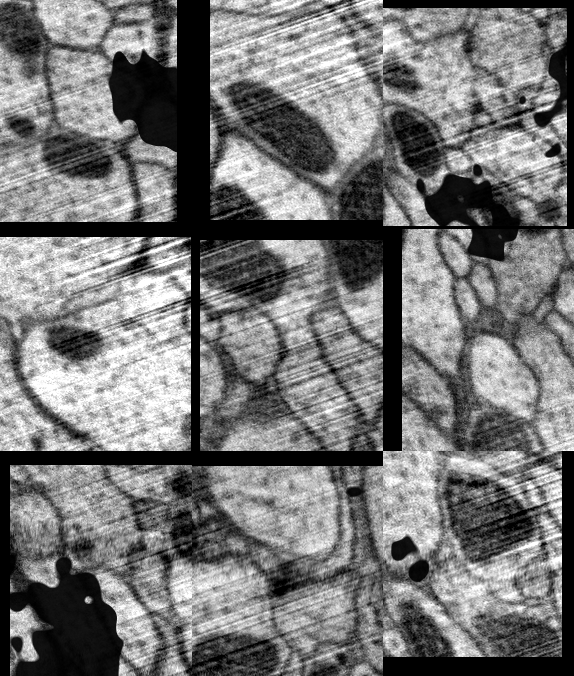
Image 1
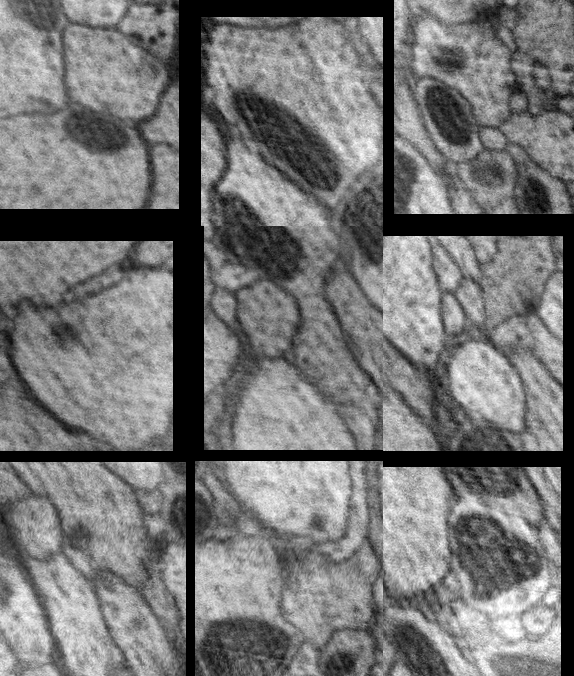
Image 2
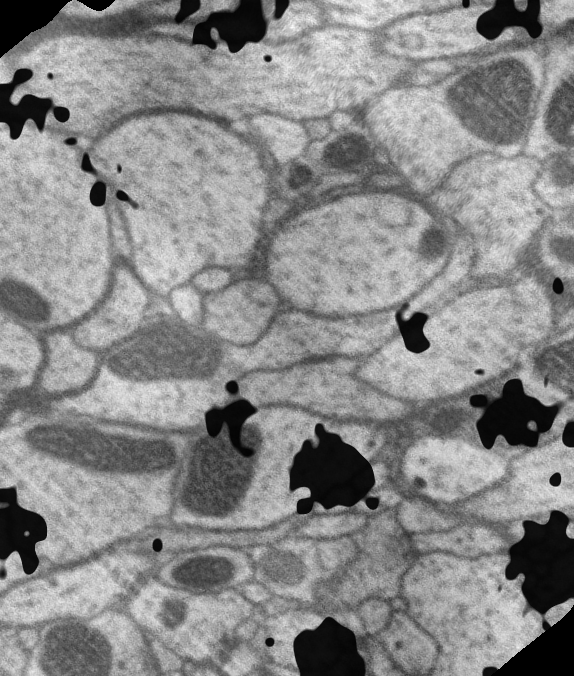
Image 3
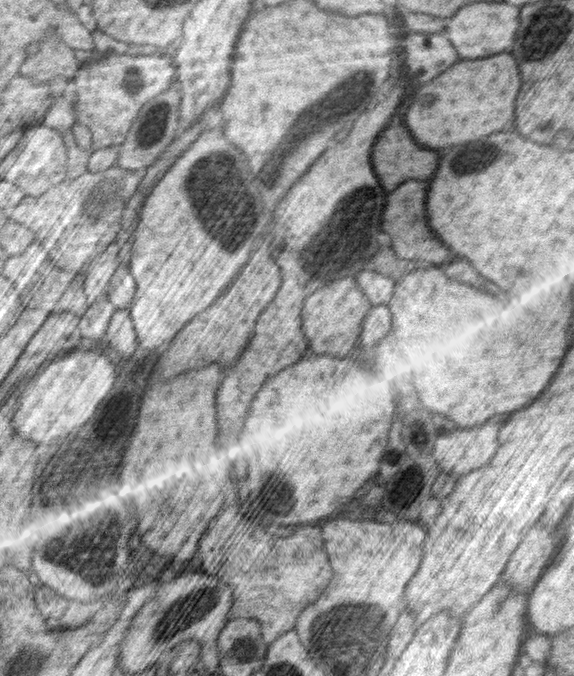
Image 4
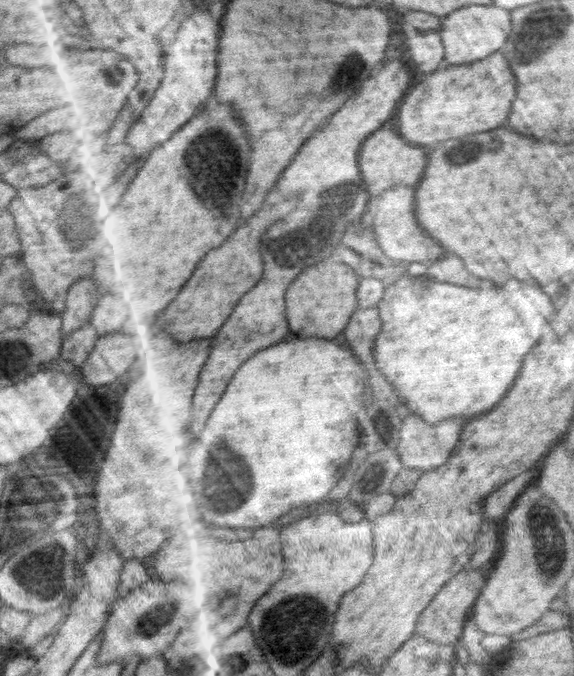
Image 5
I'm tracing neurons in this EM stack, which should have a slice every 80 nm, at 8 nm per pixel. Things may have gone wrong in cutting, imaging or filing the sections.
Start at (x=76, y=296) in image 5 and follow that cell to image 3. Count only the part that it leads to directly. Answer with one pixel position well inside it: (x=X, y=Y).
(x=321, y=523)

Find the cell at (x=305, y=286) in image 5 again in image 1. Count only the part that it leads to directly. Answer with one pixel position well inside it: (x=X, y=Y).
(x=250, y=339)

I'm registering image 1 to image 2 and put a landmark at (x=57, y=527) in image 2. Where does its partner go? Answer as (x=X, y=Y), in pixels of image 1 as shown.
(x=60, y=540)

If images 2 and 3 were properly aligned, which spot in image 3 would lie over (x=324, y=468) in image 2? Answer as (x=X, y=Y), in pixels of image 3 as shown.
(x=399, y=276)

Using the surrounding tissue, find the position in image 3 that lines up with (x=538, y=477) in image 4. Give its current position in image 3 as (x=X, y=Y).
(x=245, y=59)

